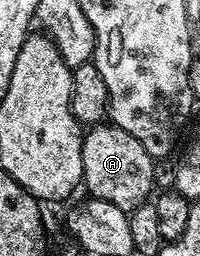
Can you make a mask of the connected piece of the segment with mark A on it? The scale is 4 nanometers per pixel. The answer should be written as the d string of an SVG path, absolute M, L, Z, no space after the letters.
M108 121L89 126L83 132L82 140L82 183L85 188L88 186L87 194L91 198L110 201L110 205L118 205L118 209L129 213L149 202L154 191L154 158L142 149L138 140L130 137L126 129Z

